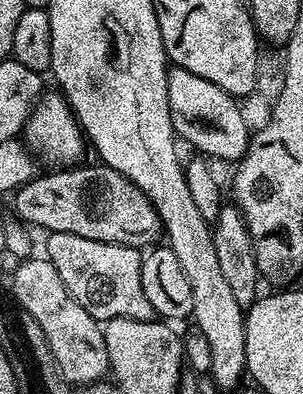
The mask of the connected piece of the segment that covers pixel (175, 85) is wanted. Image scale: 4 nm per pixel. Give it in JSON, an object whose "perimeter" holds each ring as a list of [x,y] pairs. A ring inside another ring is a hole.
{"perimeter":[[[177,66],[168,72],[167,96],[170,97],[172,124],[183,142],[190,143],[203,156],[226,159],[230,163],[239,162],[248,148],[252,131],[244,123],[240,103],[235,96],[226,94],[213,82]]]}

